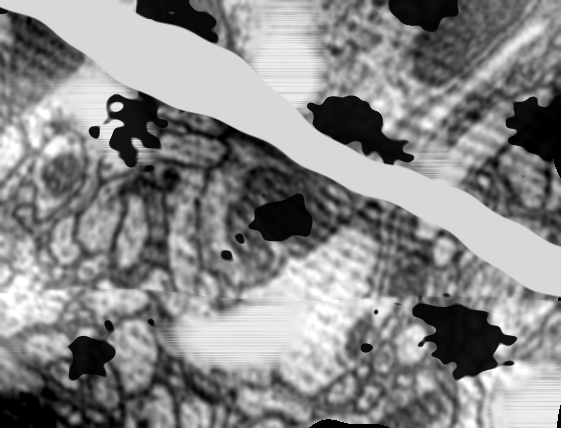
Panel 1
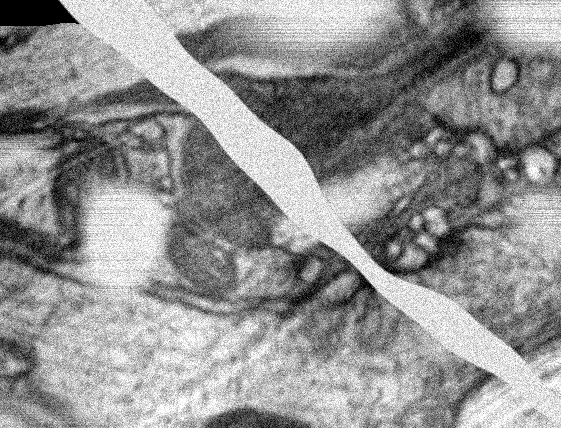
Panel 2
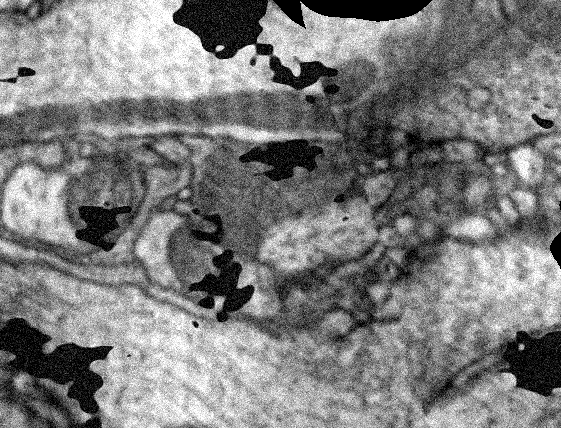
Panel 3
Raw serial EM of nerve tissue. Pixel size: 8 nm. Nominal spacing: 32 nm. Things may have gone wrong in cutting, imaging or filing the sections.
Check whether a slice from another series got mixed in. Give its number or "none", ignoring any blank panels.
1

